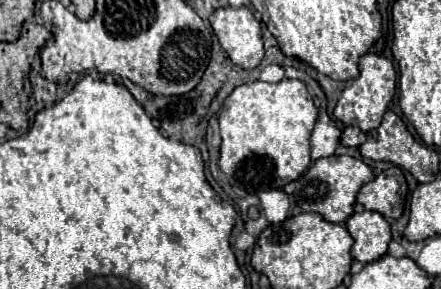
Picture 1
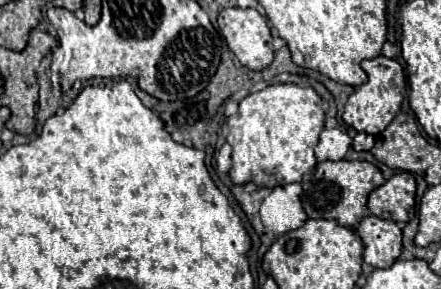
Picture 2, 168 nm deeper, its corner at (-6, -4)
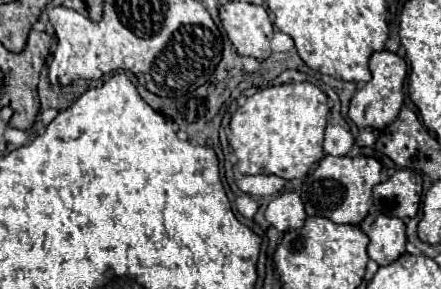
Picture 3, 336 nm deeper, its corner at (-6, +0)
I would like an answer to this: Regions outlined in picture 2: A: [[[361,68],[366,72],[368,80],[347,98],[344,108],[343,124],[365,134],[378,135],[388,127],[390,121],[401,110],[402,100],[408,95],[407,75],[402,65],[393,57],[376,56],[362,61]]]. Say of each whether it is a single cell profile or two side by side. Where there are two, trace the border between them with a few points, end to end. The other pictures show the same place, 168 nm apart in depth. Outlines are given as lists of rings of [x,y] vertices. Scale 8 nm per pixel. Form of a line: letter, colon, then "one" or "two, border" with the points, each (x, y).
A: one

